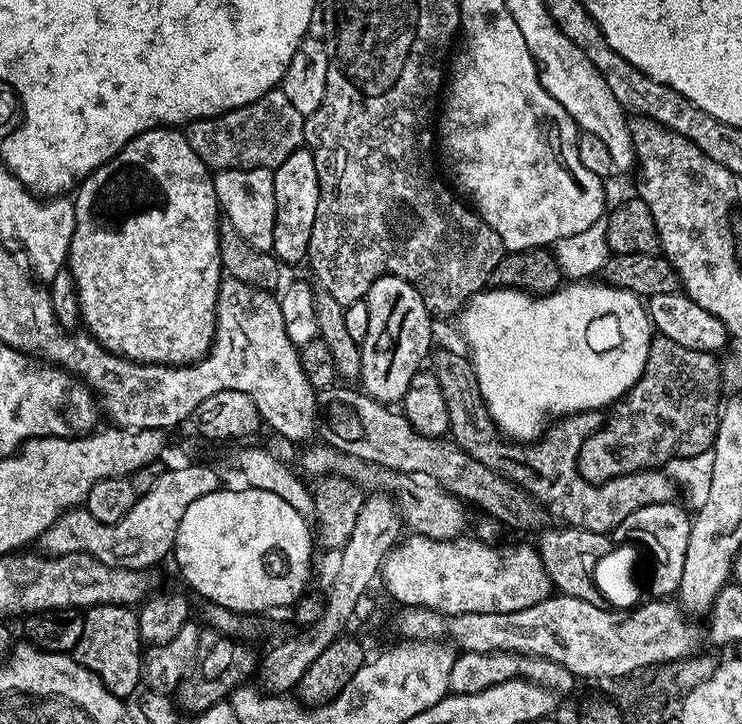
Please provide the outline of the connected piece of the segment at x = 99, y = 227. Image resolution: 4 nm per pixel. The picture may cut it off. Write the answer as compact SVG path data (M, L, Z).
M172 126L151 128L138 134L114 158L110 158L102 166L95 168L90 175L75 189L74 234L70 238L67 271L72 273L78 298L80 314L87 331L95 336L96 341L104 347L105 352L113 352L115 356L125 356L137 364L195 364L210 350L212 339L216 337L216 303L222 279L220 266L220 222L222 213L220 203L214 190L213 173L190 150L190 142L183 131Z

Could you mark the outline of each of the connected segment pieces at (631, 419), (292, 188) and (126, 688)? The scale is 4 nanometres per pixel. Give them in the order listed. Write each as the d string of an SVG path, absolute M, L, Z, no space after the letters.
M657 335L650 346L642 378L615 405L616 413L610 416L604 427L587 441L586 451L580 461L583 476L593 482L613 480L631 472L643 472L646 468L659 469L675 456L698 455L711 449L716 442L718 417L722 412L721 365L718 360L716 364L716 359L711 352L686 349L666 336Z
M307 147L294 150L286 162L274 169L274 202L276 217L274 218L274 246L272 255L281 265L296 264L308 255L310 246L310 230L314 230L314 214L318 210L318 170L314 166L314 158Z
M96 604L84 612L82 638L74 650L77 662L93 672L110 694L121 698L135 697L136 687L142 684L142 641L136 617L137 613L123 604Z

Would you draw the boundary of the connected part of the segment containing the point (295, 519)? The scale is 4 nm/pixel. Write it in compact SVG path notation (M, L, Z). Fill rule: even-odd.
M241 486L241 488L228 488L218 492L211 492L202 498L198 498L198 502L194 502L186 509L186 514L182 514L182 522L176 531L176 546L174 549L174 557L176 556L176 564L180 567L180 572L184 575L184 580L197 592L200 596L205 596L208 604L217 604L218 606L226 606L231 612L239 612L241 614L249 614L248 612L262 612L264 614L267 608L284 608L295 605L309 587L308 575L312 572L312 540L314 544L314 532L310 527L309 521L298 510L294 510L294 506L290 506L290 502L282 502L282 498L278 498L278 494L270 494L270 490L258 490Z

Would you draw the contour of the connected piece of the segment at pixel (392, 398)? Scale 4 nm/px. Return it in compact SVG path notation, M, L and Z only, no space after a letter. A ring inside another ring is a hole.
M383 276L378 278L370 286L367 297L370 310L370 326L366 330L366 338L360 346L360 374L358 377L363 391L375 398L379 404L396 406L401 403L410 386L410 378L421 371L420 364L429 359L432 348L432 323L434 317L429 312L422 294L410 283L397 276Z

